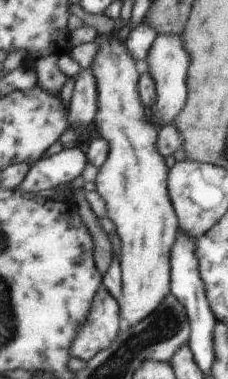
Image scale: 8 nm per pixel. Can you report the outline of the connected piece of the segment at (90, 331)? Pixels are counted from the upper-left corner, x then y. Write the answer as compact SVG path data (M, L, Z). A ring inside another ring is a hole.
M106 290L96 292L96 298L92 300L92 312L88 312L88 320L84 326L80 326L80 332L74 340L72 354L80 360L92 360L99 352L110 347L120 332L120 316L122 311L118 309L118 300L112 297Z

